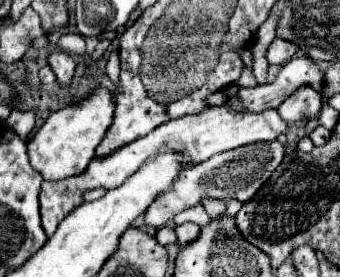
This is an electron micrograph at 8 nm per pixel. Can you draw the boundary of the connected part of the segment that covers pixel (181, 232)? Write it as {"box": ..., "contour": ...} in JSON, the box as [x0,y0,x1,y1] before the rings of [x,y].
{"box":[175,223,199,241],"contour":[[[183,223],[183,225],[175,225],[175,233],[179,241],[193,241],[193,237],[197,237],[199,233],[199,225],[195,223]]]}

